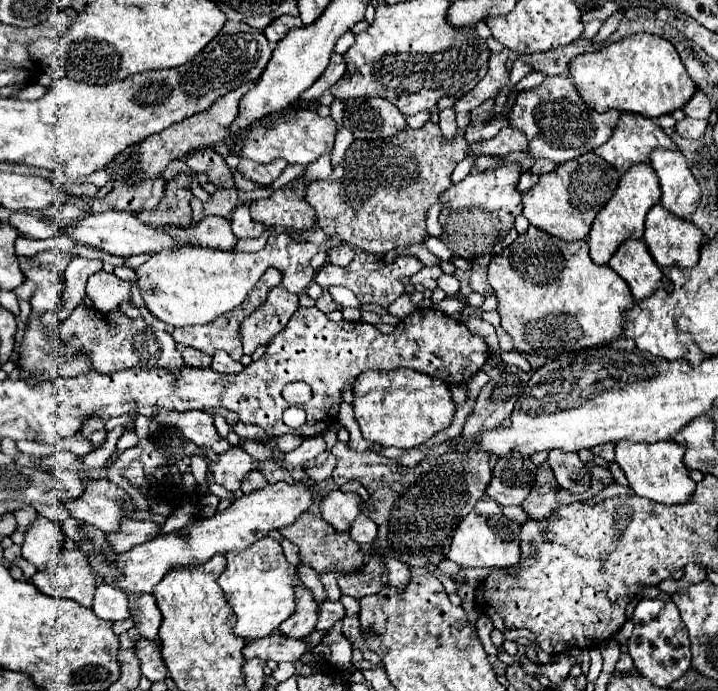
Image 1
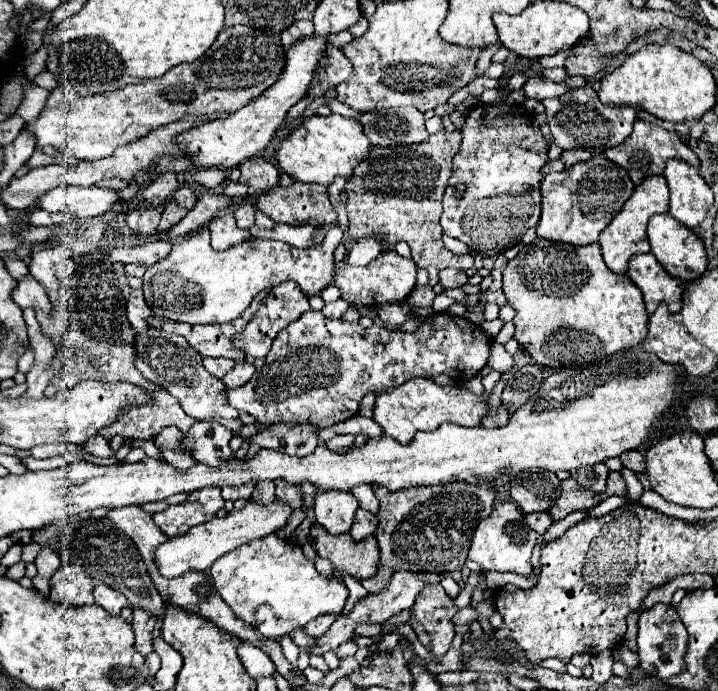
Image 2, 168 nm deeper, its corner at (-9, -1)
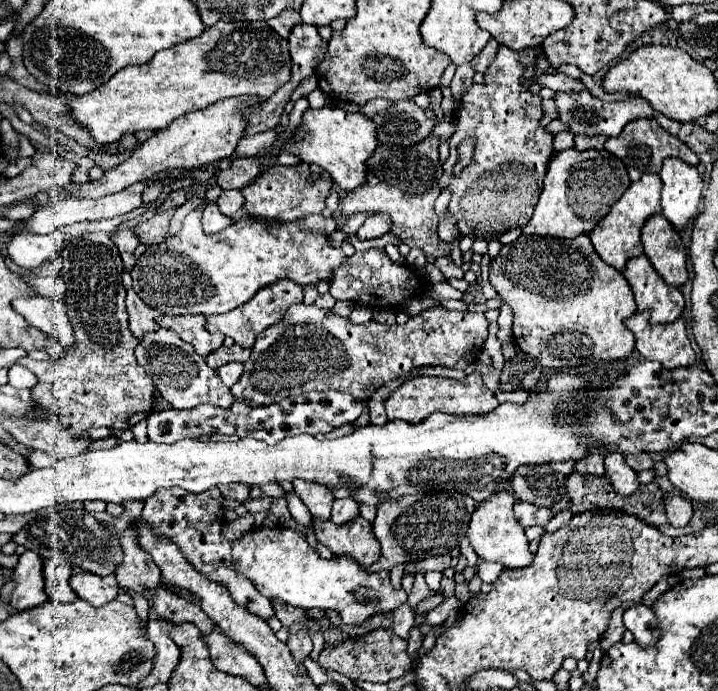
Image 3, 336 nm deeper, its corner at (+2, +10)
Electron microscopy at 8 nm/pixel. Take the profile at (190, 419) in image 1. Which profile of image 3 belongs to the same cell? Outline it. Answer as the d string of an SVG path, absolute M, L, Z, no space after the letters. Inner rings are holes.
M90 233L78 239L70 239L62 249L62 259L64 259L62 279L66 283L66 307L70 323L74 327L76 345L72 349L66 349L58 361L52 359L32 361L30 357L18 359L20 365L28 367L38 377L38 383L32 387L32 399L40 405L46 405L52 413L56 413L64 429L72 429L72 433L88 431L90 427L130 429L150 415L150 409L156 403L154 397L156 387L134 357L138 339L132 337L128 329L128 313L124 307L126 289L122 285L124 263L120 261L120 253L108 233Z

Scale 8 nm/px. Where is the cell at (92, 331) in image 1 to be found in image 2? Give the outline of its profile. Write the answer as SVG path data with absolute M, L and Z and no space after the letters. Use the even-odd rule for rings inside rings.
M149 328L145 334L137 336L135 350L137 350L135 366L139 368L139 372L147 380L151 380L157 386L165 388L167 392L171 392L171 396L175 396L179 400L179 404L187 416L191 416L195 420L221 422L223 426L231 428L233 432L241 430L243 422L239 420L239 412L225 398L225 392L227 392L225 384L205 370L203 356L199 352L195 352L183 336L167 334L159 328Z

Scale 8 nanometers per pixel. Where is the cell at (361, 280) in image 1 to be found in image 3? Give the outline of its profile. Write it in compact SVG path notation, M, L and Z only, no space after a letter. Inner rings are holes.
M368 249L362 253L354 253L346 259L340 269L334 269L332 281L330 281L330 295L340 301L354 301L368 307L388 307L402 305L406 299L410 299L418 289L418 275L408 269L408 265L394 263L386 251L382 249Z

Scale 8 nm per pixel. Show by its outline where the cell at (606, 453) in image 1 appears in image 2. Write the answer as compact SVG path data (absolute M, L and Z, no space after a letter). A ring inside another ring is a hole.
M629 450L623 452L623 456L619 456L623 466L633 470L633 472L645 472L645 452L641 450Z

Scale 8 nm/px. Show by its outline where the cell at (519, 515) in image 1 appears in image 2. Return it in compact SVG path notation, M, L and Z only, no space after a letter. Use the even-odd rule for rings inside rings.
M537 512L537 514L525 514L525 522L537 532L537 534L545 534L549 530L549 526L553 524L551 516L547 512Z

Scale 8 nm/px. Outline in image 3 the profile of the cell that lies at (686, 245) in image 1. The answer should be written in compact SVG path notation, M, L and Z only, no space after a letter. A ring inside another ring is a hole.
M652 215L642 227L644 253L660 273L660 277L676 287L682 287L688 279L686 247L672 223L664 215Z

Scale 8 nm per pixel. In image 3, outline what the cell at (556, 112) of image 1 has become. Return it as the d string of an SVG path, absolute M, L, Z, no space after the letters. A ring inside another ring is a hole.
M582 89L580 93L556 93L554 103L558 109L558 119L574 135L600 135L602 133L606 137L616 137L624 129L626 123L640 119L640 117L654 117L654 109L648 105L648 101L644 101L640 97L606 103L606 101L594 97L588 89Z

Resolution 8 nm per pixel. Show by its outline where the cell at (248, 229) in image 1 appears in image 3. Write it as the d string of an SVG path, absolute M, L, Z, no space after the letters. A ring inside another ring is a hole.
M222 191L222 195L218 197L216 203L224 215L232 217L244 205L244 197L240 191Z

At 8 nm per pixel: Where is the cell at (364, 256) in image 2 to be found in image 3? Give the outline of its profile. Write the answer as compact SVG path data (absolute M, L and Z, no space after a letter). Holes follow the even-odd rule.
M376 213L370 215L362 227L356 231L358 239L374 239L374 237L382 237L384 233L390 231L390 217L384 213Z

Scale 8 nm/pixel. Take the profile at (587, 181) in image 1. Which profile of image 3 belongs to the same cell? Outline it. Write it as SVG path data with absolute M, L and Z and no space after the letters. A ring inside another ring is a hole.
M566 149L554 153L548 161L544 187L534 207L534 215L522 229L526 235L550 235L558 239L574 239L582 233L590 233L596 223L610 211L610 207L628 189L630 177L624 163L608 151L576 151Z

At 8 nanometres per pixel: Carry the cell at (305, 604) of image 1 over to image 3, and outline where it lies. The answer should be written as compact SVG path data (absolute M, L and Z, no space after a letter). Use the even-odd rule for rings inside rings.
M308 627L296 631L296 633L290 633L288 637L288 643L286 643L292 651L292 657L296 661L302 661L304 657L308 657L308 653L312 651L312 639L308 635Z

